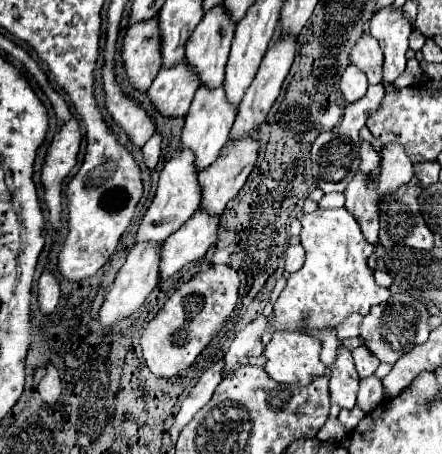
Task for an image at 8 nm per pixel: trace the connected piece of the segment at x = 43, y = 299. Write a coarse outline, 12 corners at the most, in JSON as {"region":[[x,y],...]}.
{"region":[[50,272],[38,278],[38,308],[52,314],[60,300],[58,280]]}

